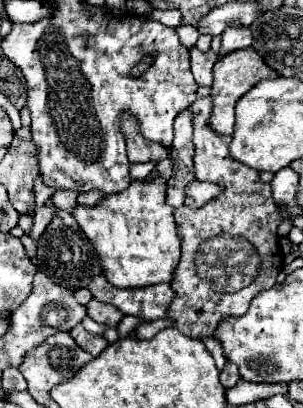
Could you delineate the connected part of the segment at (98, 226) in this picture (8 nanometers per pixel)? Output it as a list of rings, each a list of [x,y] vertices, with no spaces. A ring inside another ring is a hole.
[[[163,177],[131,181],[125,191],[107,195],[93,207],[75,205],[73,215],[99,253],[103,275],[115,287],[147,287],[171,281],[179,261],[181,241],[177,237],[173,209],[165,201]]]

